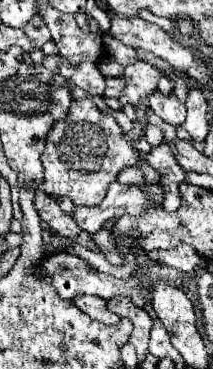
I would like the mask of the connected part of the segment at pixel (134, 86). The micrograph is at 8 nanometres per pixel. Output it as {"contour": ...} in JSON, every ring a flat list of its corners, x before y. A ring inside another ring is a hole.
{"contour":[[138,61,134,65,126,65,124,77,126,77,126,87,122,89,122,95,118,101,122,105,126,103,138,105,140,101,148,101,148,97,156,91,162,73,156,67]]}

